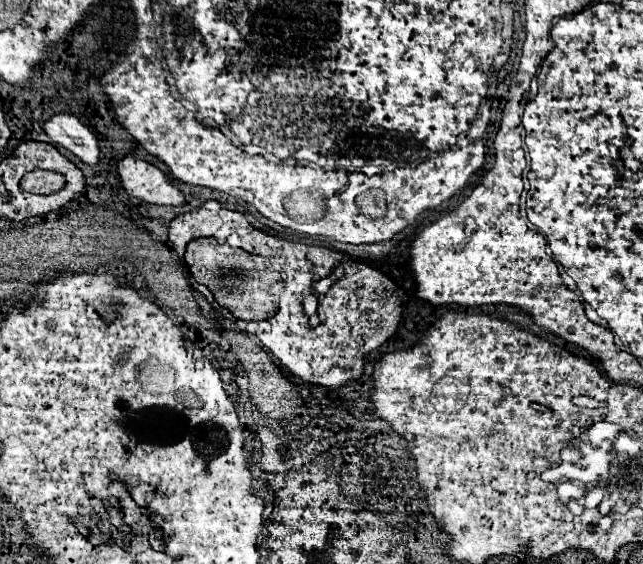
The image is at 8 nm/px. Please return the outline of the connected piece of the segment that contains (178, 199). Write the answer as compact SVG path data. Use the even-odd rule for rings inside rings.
M126 156L118 162L118 178L120 186L130 194L148 204L170 204L182 206L184 194L168 182L168 178L152 164Z

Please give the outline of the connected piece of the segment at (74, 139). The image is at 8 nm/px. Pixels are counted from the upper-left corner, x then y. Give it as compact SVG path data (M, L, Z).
M54 114L44 122L44 132L50 138L50 144L58 144L72 154L76 154L88 166L98 164L100 148L96 136L72 114Z

